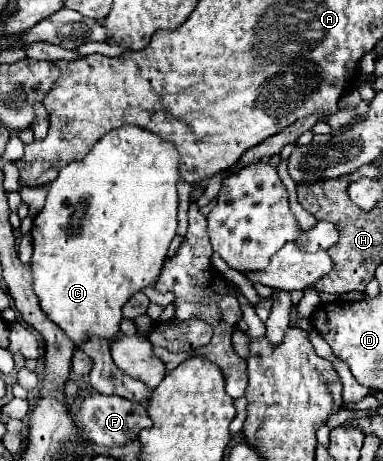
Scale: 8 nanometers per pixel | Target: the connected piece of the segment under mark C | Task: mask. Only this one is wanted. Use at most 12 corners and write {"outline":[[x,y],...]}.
{"outline":[[136,125],[62,167],[32,287],[74,341],[120,333],[176,237],[178,151]]}

